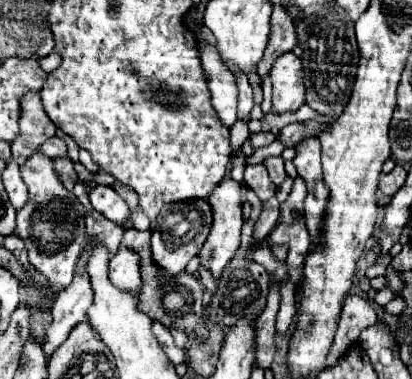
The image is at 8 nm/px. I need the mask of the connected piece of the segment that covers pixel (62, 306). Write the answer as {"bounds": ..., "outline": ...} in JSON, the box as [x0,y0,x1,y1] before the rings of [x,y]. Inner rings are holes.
{"bounds":[41,254,93,360],"outline":[[[81,254],[77,266],[75,266],[75,276],[69,288],[63,288],[53,306],[51,306],[51,324],[49,330],[45,330],[45,340],[41,344],[45,358],[49,360],[51,354],[67,340],[69,332],[75,328],[75,324],[87,320],[87,308],[93,302],[93,290],[89,284],[89,276],[85,272],[85,254]]]}

